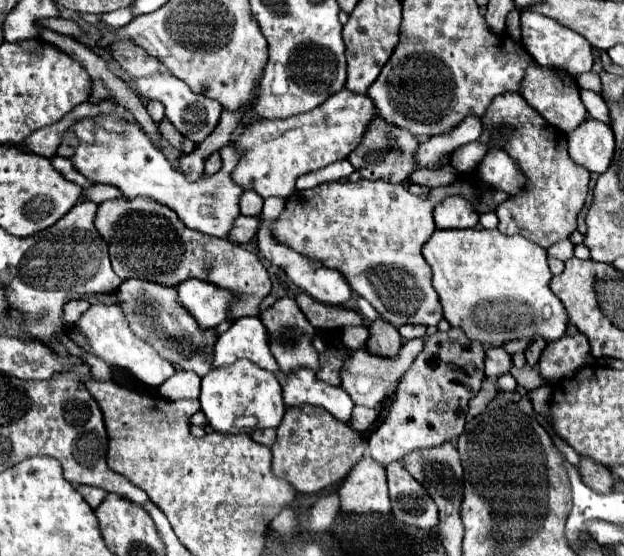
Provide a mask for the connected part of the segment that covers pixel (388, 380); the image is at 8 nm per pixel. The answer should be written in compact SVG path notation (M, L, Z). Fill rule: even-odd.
M412 339L406 341L400 351L396 353L396 357L380 357L380 355L372 355L368 349L356 349L348 355L348 359L344 361L342 373L340 373L340 387L350 395L350 399L356 405L364 405L364 407L378 407L386 397L390 397L396 391L396 385L400 381L400 377L410 369L410 365L414 363L416 355L422 351L422 343L424 339Z

